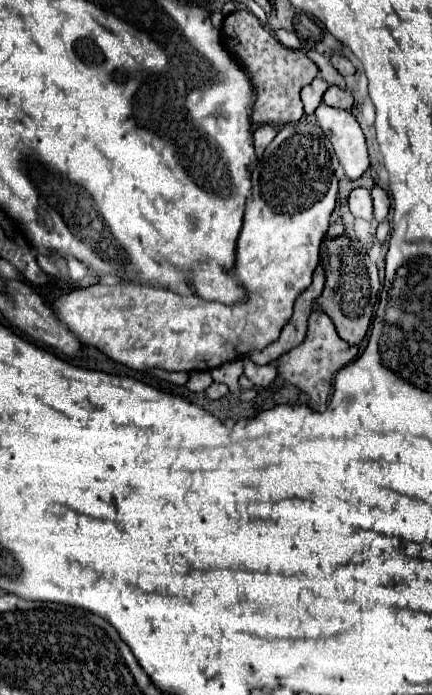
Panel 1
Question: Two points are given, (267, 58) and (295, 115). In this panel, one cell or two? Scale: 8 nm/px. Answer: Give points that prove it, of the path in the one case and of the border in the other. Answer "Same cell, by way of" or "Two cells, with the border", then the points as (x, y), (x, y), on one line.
Same cell, by way of (277, 53)

